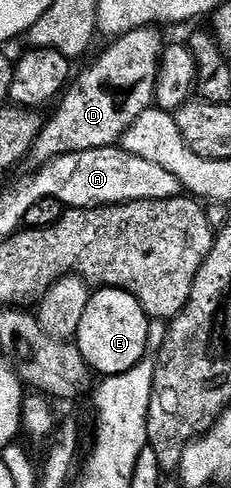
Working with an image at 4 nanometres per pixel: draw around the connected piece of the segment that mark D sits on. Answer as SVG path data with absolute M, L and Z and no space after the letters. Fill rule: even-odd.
M146 27L120 34L114 40L117 42L86 73L81 73L78 77L76 74L75 80L60 98L53 118L50 121L48 118L42 124L41 134L38 135L31 150L32 160L37 160L37 163L48 163L68 153L108 149L120 142L121 136L128 131L131 123L135 123L135 119L139 119L139 115L143 115L143 111L147 111L154 104L157 95L157 76L161 70L163 56L163 44L161 45L161 37L157 31L156 28Z

